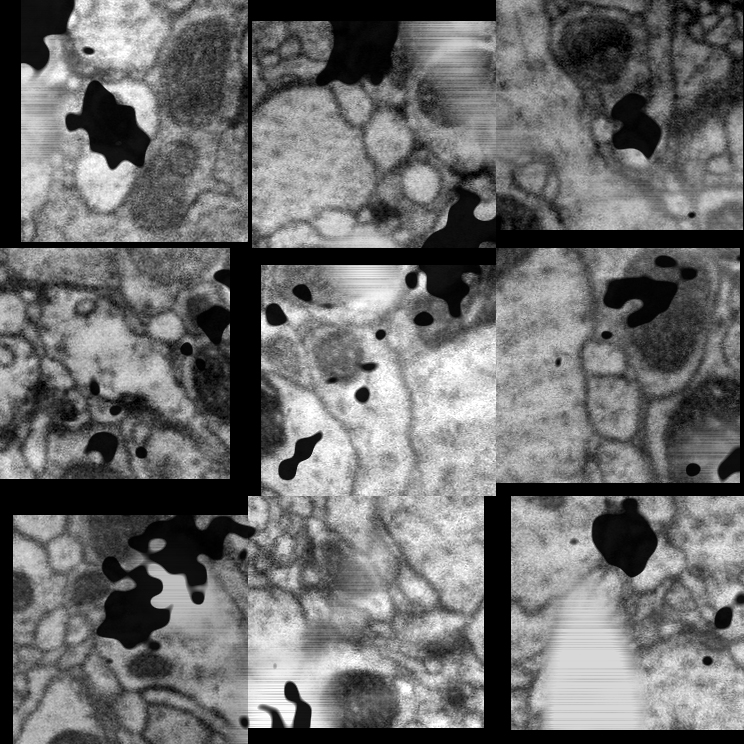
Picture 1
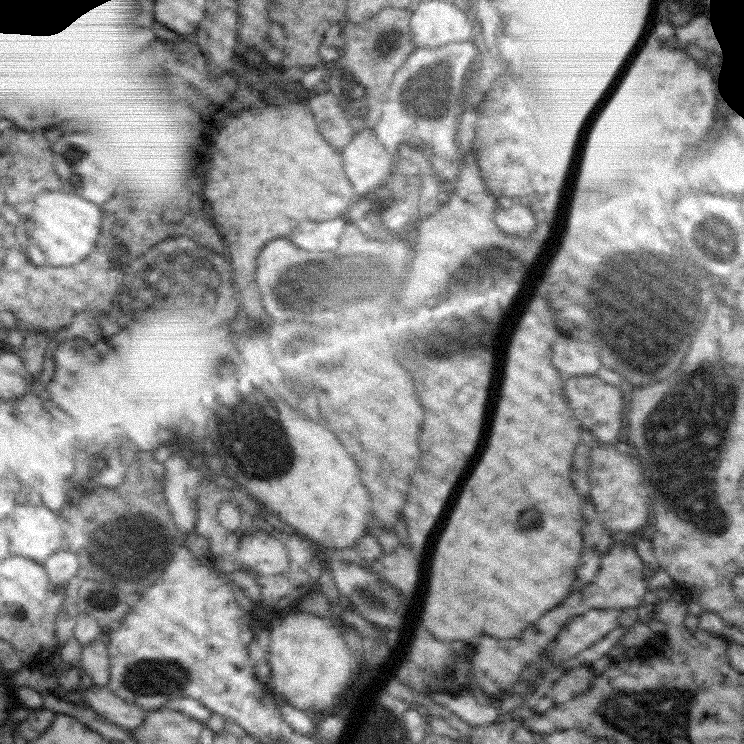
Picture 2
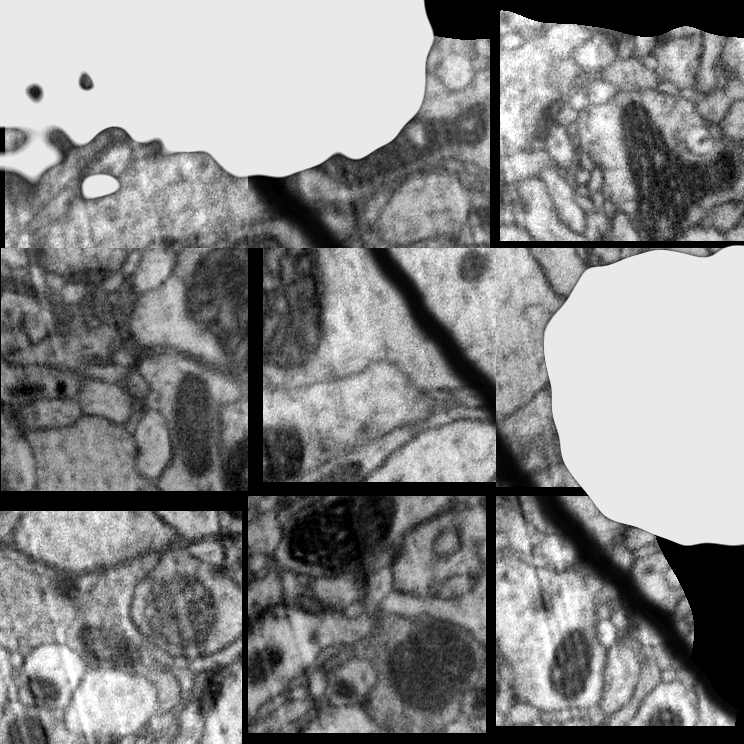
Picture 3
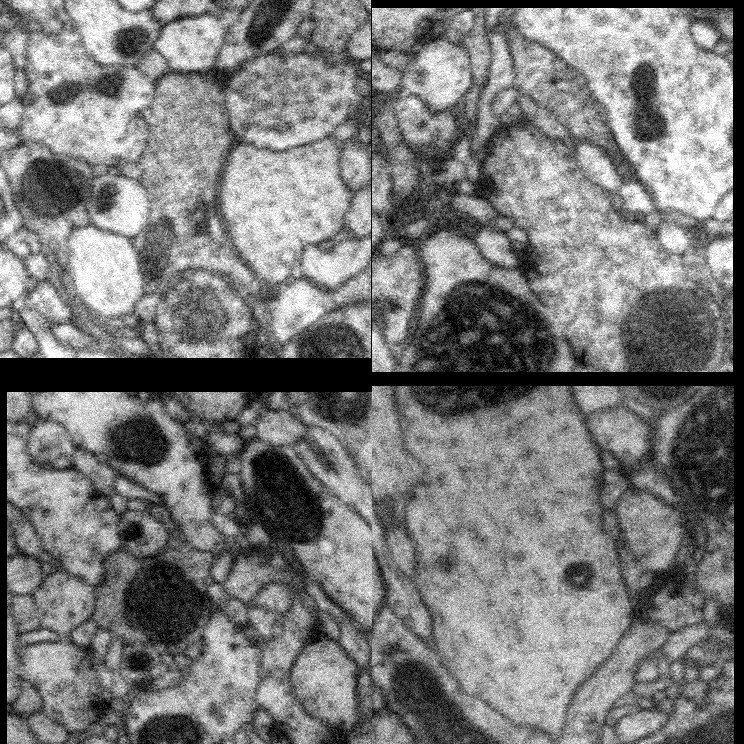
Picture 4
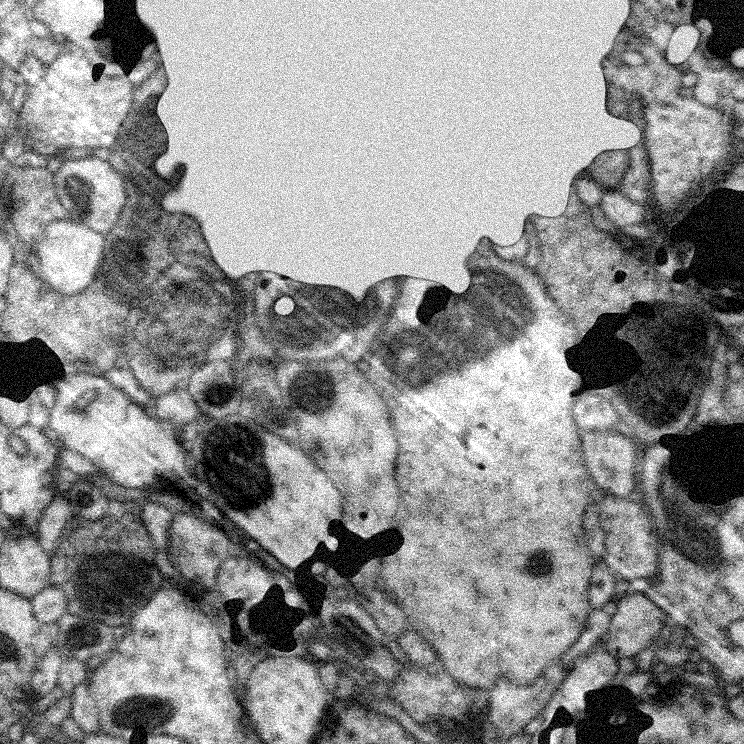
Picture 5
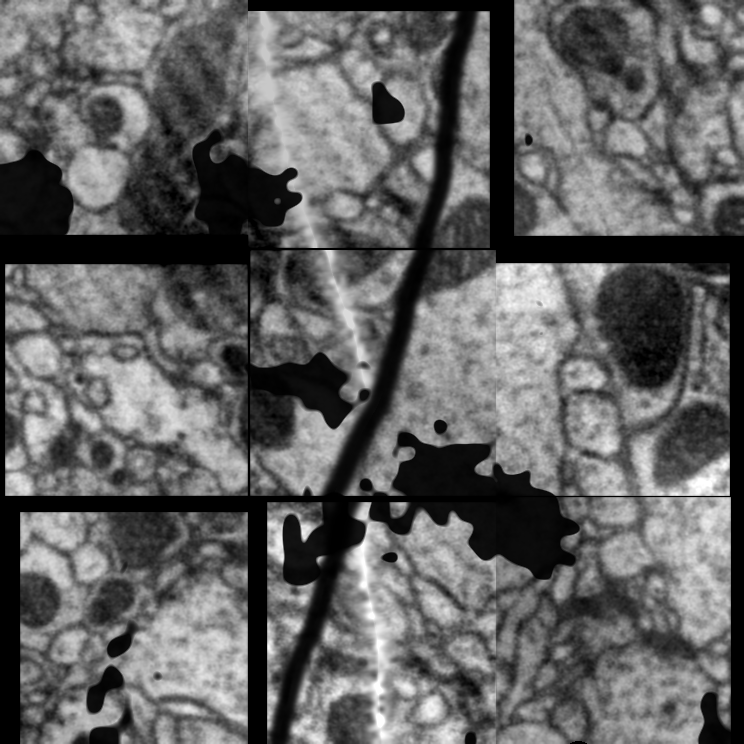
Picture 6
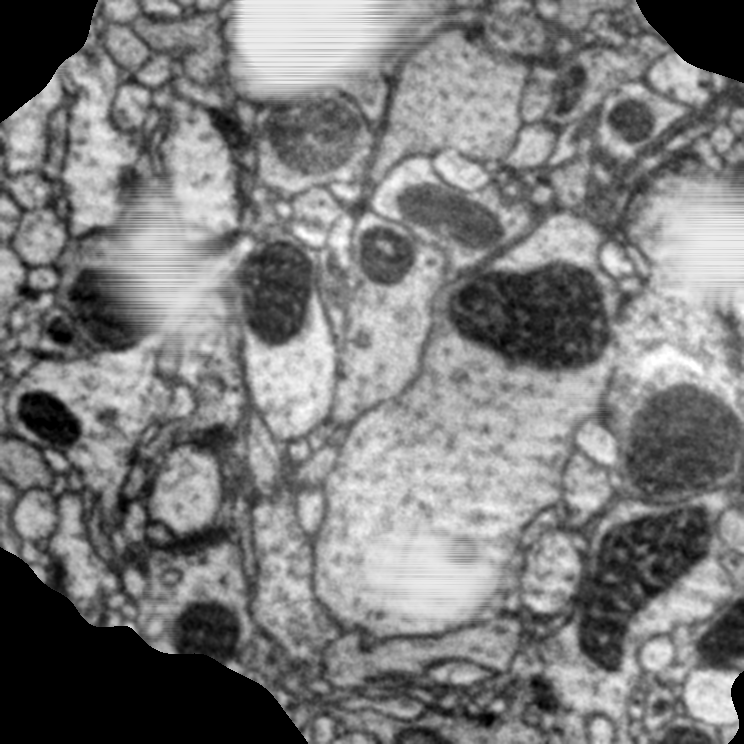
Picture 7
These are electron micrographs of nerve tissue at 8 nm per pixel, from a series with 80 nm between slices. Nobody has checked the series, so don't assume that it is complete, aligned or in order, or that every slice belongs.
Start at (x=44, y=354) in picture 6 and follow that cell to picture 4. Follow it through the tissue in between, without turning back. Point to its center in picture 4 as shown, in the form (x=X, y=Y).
(x=49, y=445)

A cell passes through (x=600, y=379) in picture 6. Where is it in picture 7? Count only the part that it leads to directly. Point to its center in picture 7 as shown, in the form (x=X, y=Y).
(x=595, y=442)

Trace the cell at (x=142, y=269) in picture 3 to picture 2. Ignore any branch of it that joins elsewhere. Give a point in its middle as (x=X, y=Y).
(x=519, y=221)

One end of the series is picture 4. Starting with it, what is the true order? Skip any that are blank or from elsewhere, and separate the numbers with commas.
4, 3, 7, 2, 5, 1, 6

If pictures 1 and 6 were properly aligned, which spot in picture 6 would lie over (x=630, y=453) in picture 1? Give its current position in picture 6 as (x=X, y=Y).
(x=610, y=468)

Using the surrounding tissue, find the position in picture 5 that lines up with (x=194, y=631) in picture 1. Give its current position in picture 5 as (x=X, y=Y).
(x=184, y=676)

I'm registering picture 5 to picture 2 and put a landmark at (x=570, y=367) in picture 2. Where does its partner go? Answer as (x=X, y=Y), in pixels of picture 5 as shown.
(x=584, y=418)

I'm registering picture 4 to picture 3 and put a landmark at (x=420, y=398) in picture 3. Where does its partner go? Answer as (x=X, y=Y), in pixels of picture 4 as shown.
(x=394, y=511)

